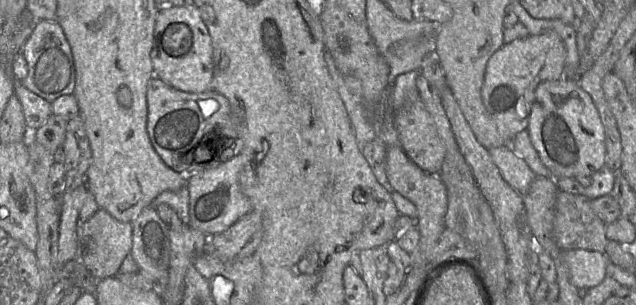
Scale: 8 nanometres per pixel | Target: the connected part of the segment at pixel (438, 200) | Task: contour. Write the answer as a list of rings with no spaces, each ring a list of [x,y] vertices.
[[[392,146],[387,150],[386,175],[392,189],[412,202],[417,211],[418,217],[415,226],[420,233],[420,240],[417,248],[410,255],[411,268],[426,268],[430,264],[430,254],[445,227],[445,214],[447,212],[447,192],[445,185],[438,175],[432,175],[420,169],[411,159],[407,157],[400,146]]]

